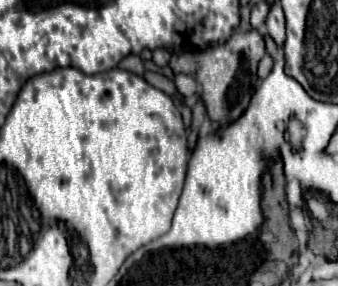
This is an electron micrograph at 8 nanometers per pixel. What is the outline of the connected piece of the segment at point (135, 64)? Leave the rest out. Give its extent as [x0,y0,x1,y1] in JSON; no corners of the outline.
[118,55,145,76]

